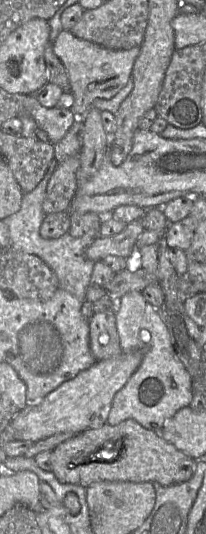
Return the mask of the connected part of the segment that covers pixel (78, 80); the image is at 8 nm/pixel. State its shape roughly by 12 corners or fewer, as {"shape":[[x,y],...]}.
{"shape":[[58,34],[52,49],[69,77],[70,110],[127,84],[140,46],[110,50]]}

